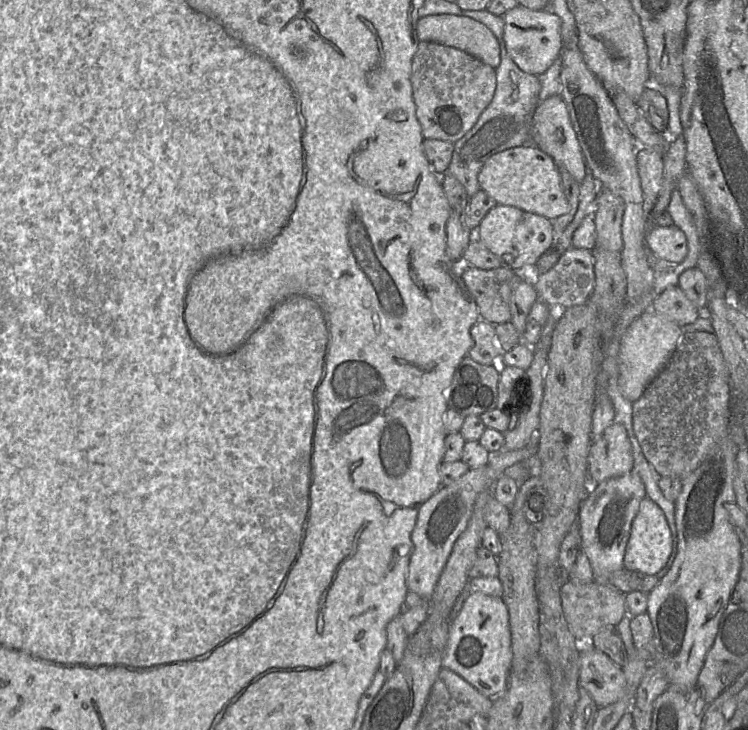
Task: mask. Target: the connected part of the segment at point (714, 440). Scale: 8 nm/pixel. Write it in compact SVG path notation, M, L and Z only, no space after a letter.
M683 333L660 374L632 404L635 436L646 459L661 476L659 488L675 503L682 480L716 453L728 437L730 376L714 333Z

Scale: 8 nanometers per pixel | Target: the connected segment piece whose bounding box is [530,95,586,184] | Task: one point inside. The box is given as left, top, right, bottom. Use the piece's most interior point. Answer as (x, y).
(551, 130)

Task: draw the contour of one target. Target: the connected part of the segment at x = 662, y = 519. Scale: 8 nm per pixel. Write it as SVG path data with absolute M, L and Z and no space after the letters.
M646 496L631 524L624 555L624 569L655 575L666 565L672 551L672 542L671 531L663 511Z

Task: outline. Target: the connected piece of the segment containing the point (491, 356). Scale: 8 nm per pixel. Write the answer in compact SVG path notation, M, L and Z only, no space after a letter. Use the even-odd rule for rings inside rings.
M479 319L470 330L472 346L467 356L483 364L497 364L502 350L497 341L495 326L483 319Z

